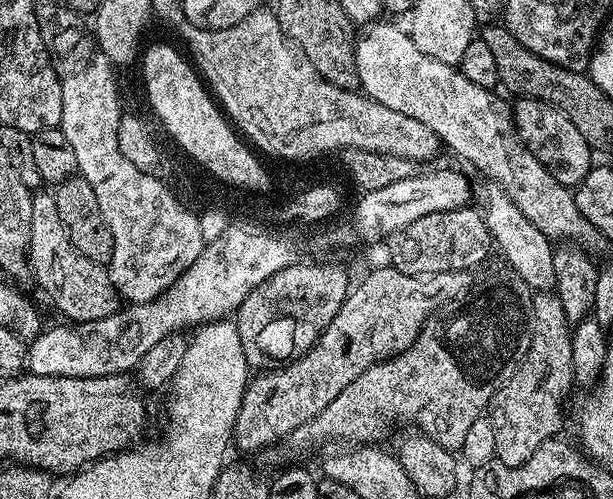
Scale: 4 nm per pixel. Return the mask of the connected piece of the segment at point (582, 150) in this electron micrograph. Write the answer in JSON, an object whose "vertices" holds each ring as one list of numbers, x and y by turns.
{"vertices":[[518,98,512,104,513,123,517,126,517,135,524,141,525,147,537,160,549,170,564,187,576,188,578,183,587,177,587,173,595,166,595,151,583,139,579,130,559,109,543,100]]}

